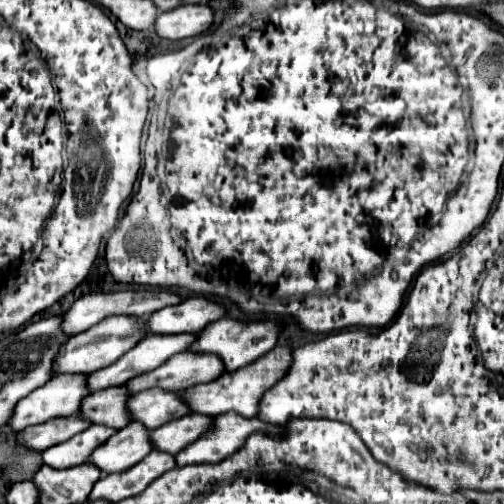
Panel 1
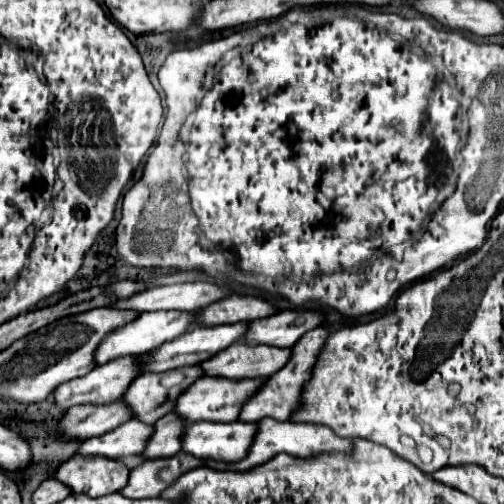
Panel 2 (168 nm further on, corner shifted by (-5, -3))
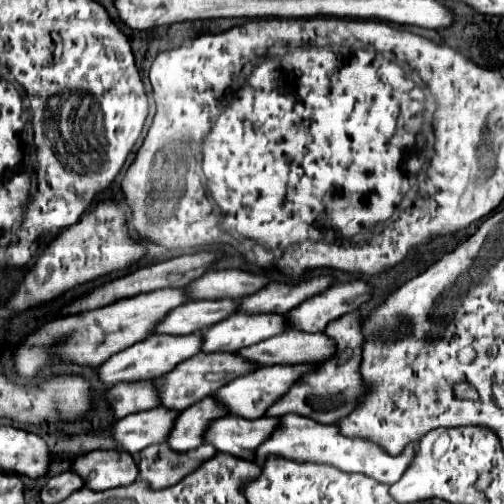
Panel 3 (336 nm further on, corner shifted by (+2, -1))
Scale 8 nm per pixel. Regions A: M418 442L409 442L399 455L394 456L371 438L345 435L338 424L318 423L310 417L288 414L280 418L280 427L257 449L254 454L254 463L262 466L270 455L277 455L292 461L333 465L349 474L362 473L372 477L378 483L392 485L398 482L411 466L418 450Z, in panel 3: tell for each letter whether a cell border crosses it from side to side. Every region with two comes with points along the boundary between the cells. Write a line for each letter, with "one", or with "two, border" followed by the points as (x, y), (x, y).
A: one

